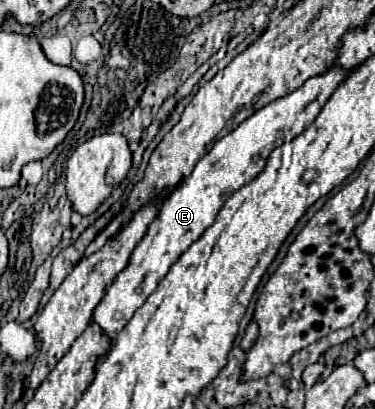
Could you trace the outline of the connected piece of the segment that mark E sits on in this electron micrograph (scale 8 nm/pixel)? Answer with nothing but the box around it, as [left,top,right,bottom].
[92,67,348,345]

